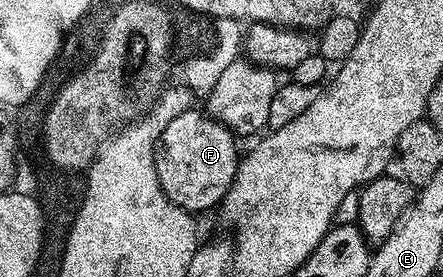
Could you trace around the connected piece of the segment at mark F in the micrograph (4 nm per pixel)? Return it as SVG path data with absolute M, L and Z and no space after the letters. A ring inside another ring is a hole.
M199 108L187 109L182 115L170 119L166 123L166 131L156 142L156 170L158 171L158 183L162 191L178 207L188 210L193 215L200 215L203 209L212 209L223 202L228 193L228 188L236 178L236 168L240 166L241 150L236 150L238 138L235 133L230 132L222 123L209 117L207 112L198 111Z

